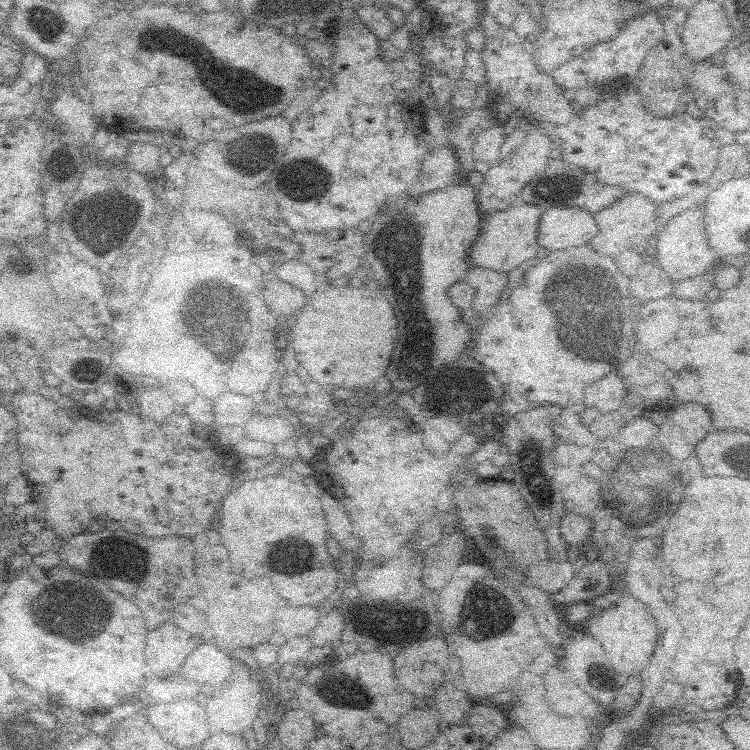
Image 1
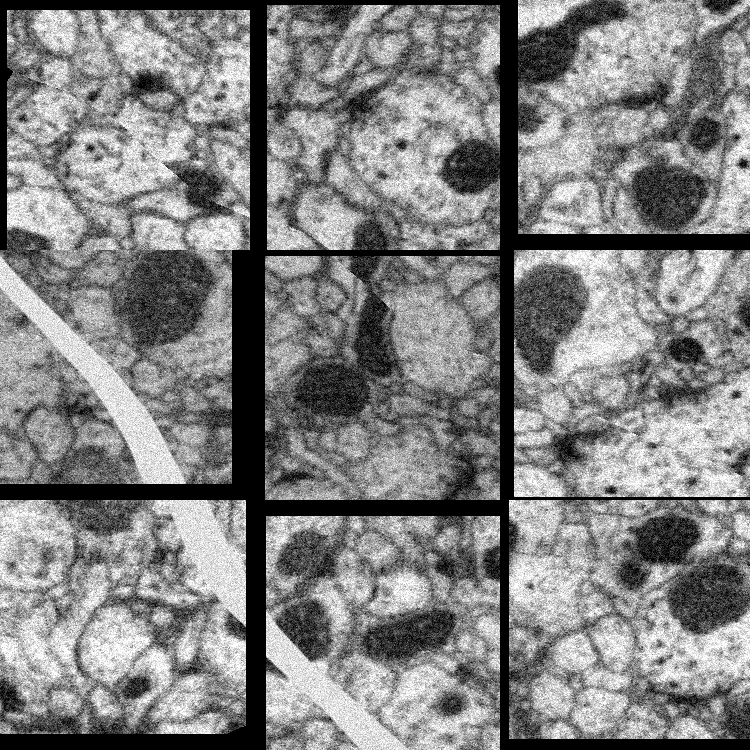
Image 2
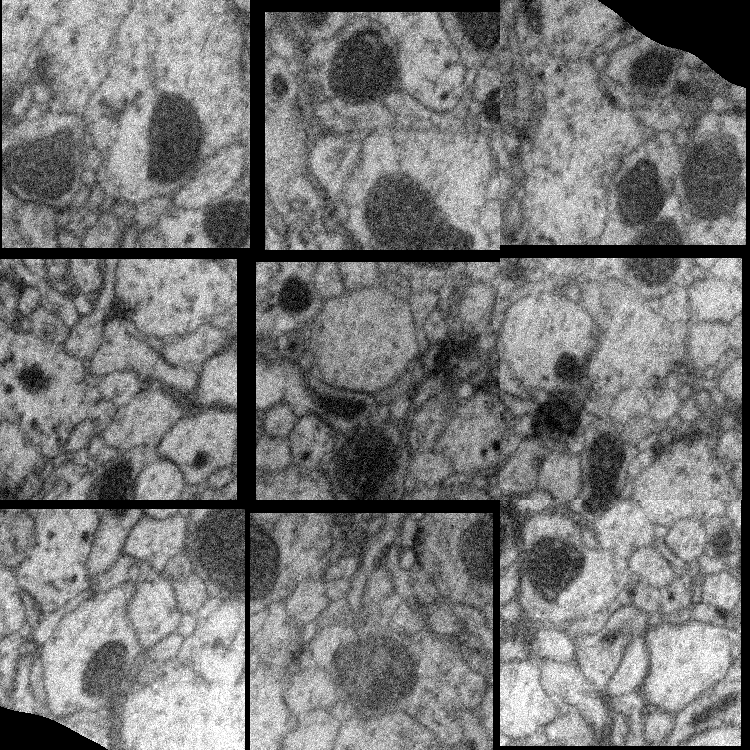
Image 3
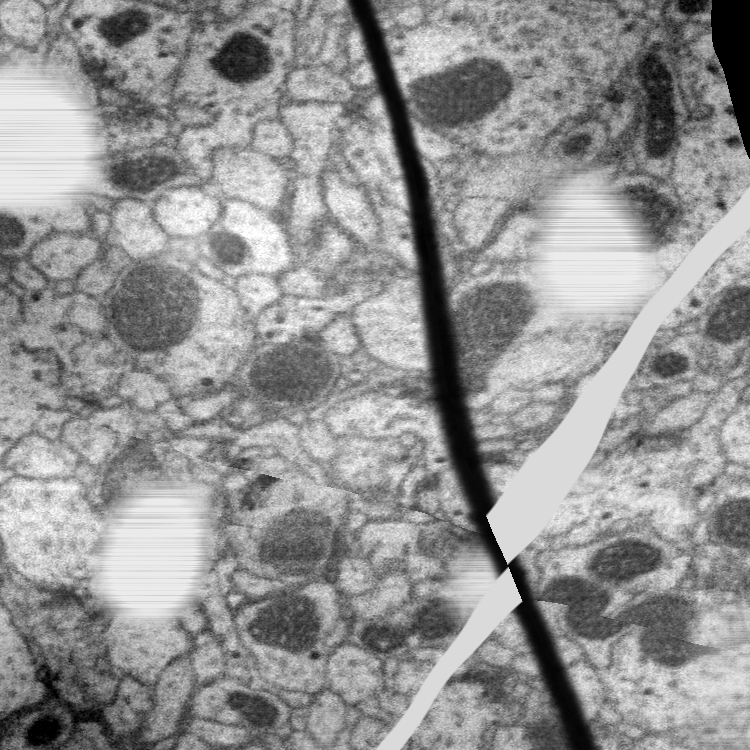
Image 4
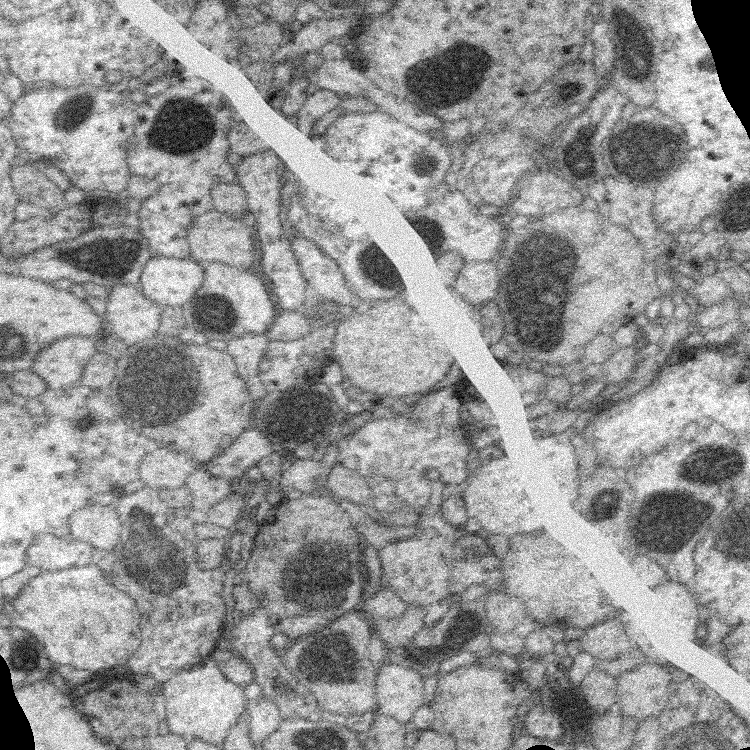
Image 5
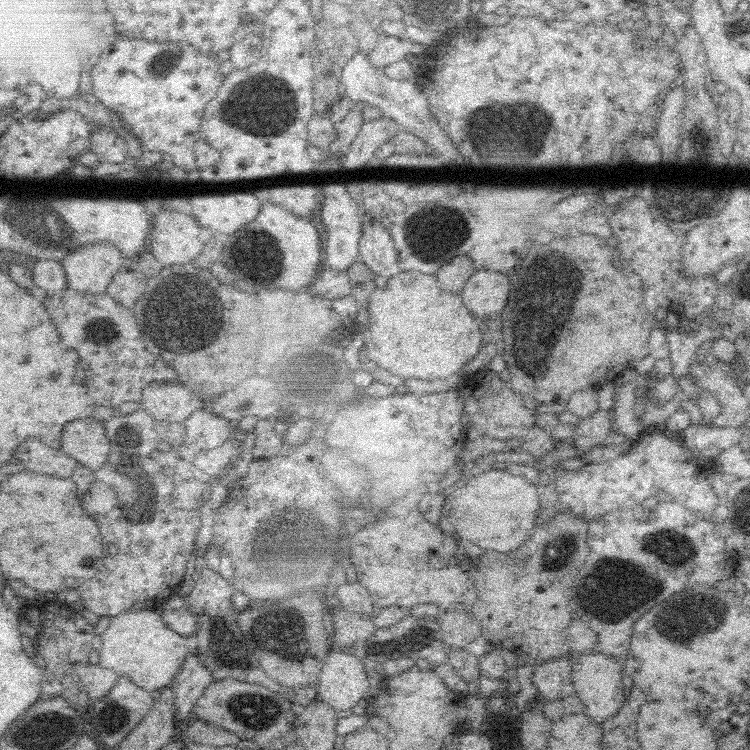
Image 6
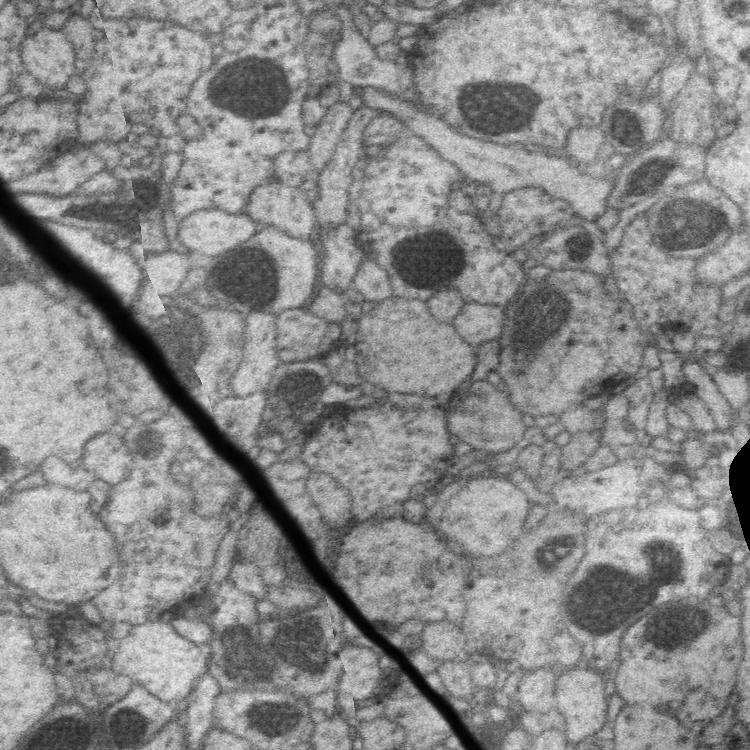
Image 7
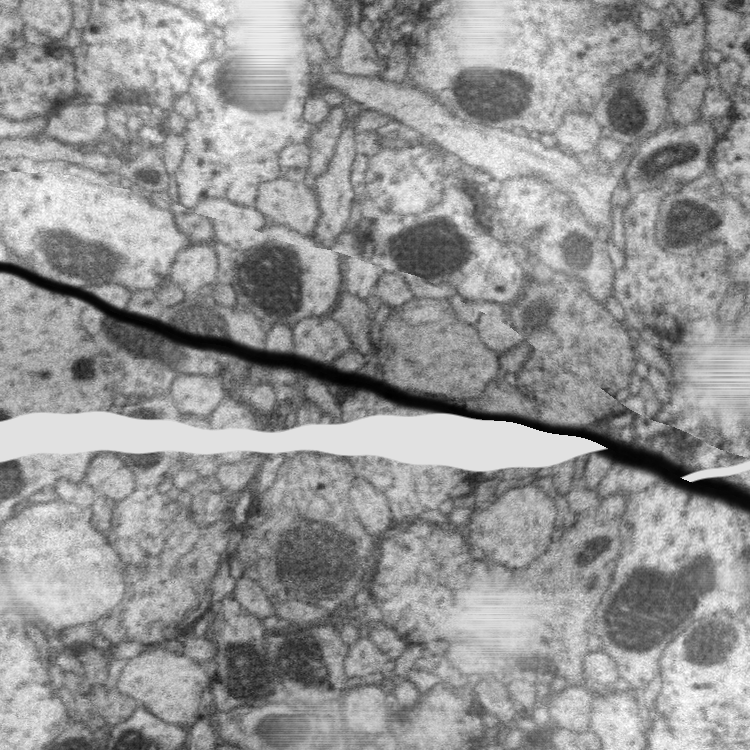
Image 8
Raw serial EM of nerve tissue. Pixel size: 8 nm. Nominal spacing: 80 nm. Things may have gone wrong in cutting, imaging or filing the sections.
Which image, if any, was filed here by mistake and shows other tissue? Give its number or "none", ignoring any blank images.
none

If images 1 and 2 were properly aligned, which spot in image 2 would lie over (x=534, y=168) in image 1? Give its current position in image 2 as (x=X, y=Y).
(x=220, y=166)

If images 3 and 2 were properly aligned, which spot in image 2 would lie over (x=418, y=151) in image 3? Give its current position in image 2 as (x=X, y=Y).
(x=616, y=293)

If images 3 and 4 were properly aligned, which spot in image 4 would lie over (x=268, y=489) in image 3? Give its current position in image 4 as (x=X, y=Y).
(x=218, y=297)

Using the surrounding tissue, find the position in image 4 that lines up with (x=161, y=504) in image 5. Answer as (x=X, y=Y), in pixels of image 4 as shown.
(x=134, y=428)

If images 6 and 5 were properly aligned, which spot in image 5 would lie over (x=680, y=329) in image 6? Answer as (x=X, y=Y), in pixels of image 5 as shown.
(x=685, y=265)

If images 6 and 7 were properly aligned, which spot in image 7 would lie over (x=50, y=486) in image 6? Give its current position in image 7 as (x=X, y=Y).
(x=63, y=497)

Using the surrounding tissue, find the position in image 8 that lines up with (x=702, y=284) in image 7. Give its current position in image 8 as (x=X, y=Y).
(x=693, y=290)

